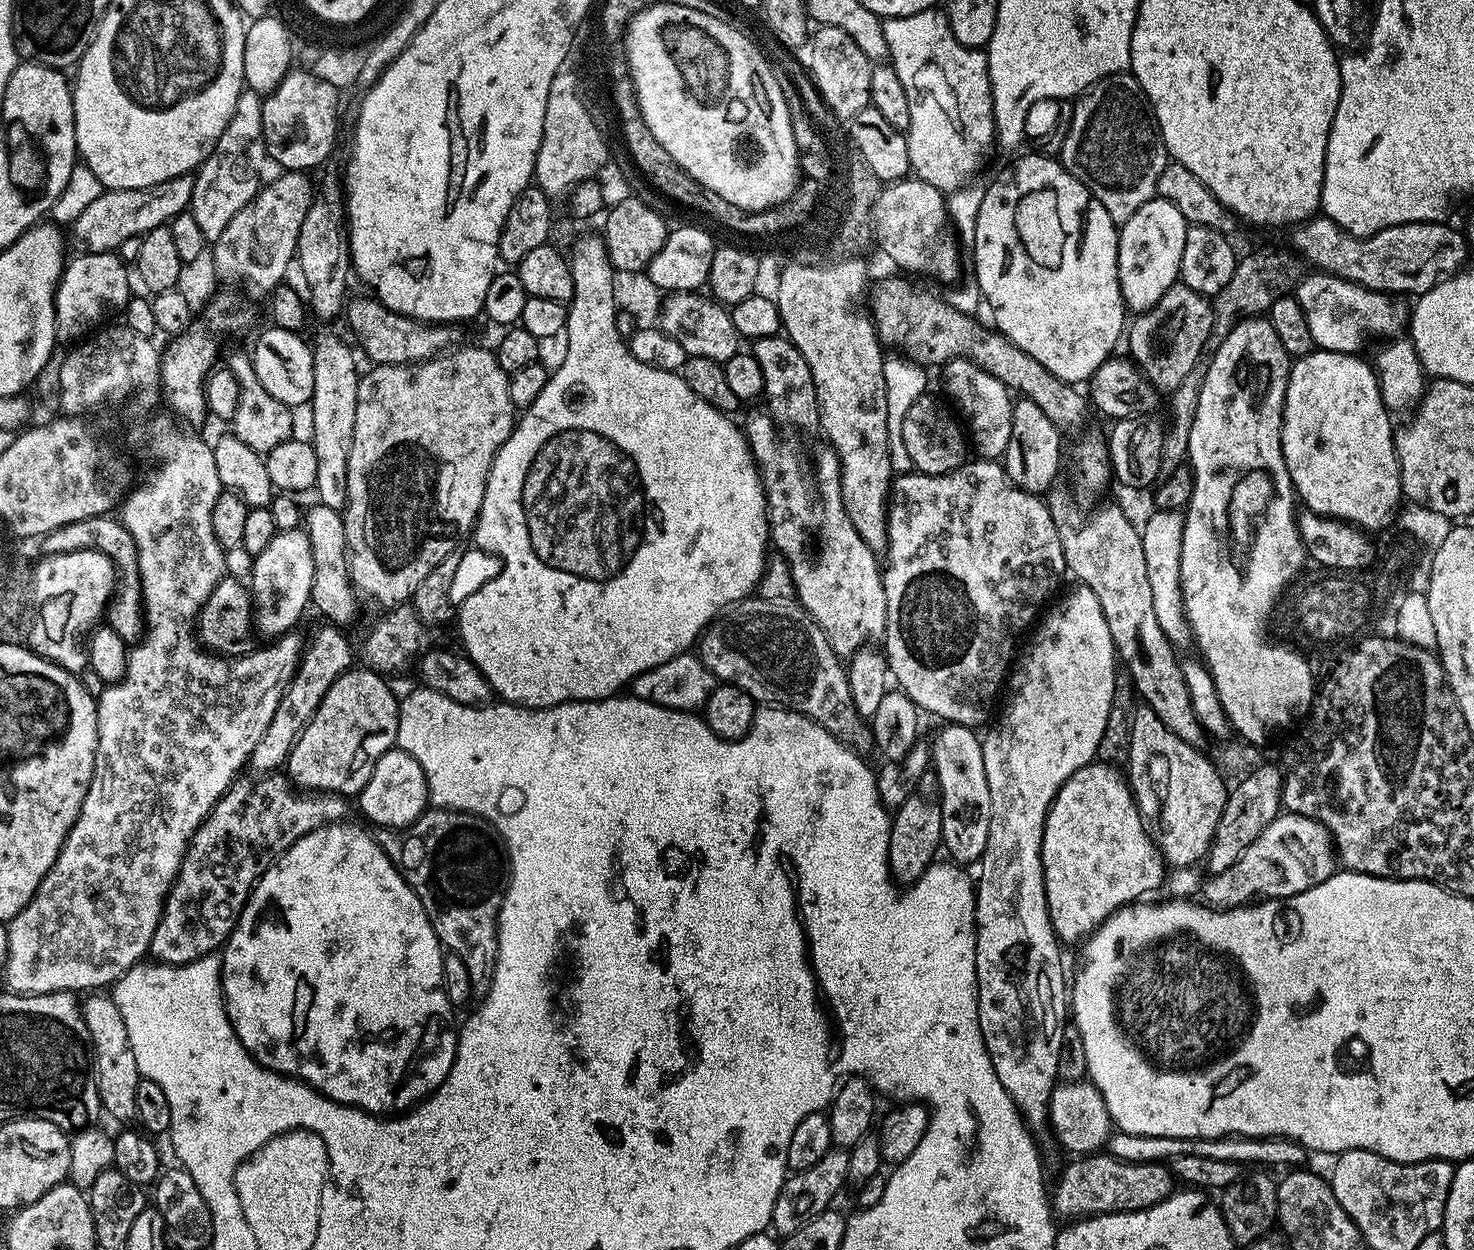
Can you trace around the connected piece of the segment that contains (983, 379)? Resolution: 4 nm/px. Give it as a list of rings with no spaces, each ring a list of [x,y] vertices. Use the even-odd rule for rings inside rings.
[[[967,358],[948,361],[943,365],[942,372],[944,372],[944,388],[948,391],[949,398],[953,400],[951,403],[958,412],[960,407],[959,415],[966,425],[971,451],[981,460],[999,461],[1010,442],[1010,422],[1014,403],[1010,390],[1002,382],[998,382],[994,374],[982,370],[982,366]]]

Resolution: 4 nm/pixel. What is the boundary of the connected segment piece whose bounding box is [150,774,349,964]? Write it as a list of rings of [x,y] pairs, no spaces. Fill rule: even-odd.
[[[264,774],[255,784],[252,780],[237,778],[222,794],[222,798],[210,810],[210,814],[198,826],[190,838],[182,866],[164,903],[164,913],[150,949],[153,961],[161,964],[189,964],[203,956],[213,955],[223,949],[224,941],[240,916],[248,893],[252,891],[260,875],[298,838],[310,834],[327,824],[338,824],[345,819],[349,801],[337,792],[309,792],[301,790],[284,774]]]

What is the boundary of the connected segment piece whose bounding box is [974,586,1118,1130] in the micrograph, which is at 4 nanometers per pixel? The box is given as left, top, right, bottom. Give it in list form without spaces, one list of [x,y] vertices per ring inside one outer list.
[[[1083,586],[1075,587],[1070,589],[1056,605],[1053,603],[1043,613],[1042,619],[1035,625],[1035,628],[1037,628],[1036,633],[1032,636],[1032,641],[1025,646],[1024,653],[1022,653],[1022,648],[1019,655],[1015,657],[1014,667],[1006,680],[1008,701],[1004,704],[1004,713],[1001,714],[996,728],[990,729],[988,737],[985,735],[982,740],[982,758],[986,766],[986,784],[990,786],[990,794],[986,797],[986,807],[990,810],[990,822],[986,834],[986,850],[980,855],[978,861],[980,880],[978,876],[974,884],[976,890],[978,1026],[982,1030],[986,1050],[994,1062],[998,1082],[1002,1082],[1002,1086],[1006,1086],[1006,1094],[1010,1094],[1010,1098],[1016,1104],[1017,1112],[1023,1116],[1025,1124],[1032,1130],[1037,1130],[1036,1128],[1047,1129],[1049,1127],[1048,1107],[1052,1101],[1052,1091],[1055,1090],[1058,1083],[1058,1050],[1062,1050],[1062,1034],[1070,1020],[1070,992],[1066,987],[1066,980],[1064,984],[1064,960],[1060,957],[1061,945],[1057,941],[1056,931],[1052,925],[1052,919],[1048,913],[1048,903],[1046,902],[1046,886],[1044,885],[1042,854],[1040,853],[1044,823],[1046,822],[1046,814],[1056,797],[1056,792],[1066,782],[1066,778],[1070,778],[1070,774],[1074,774],[1082,766],[1093,763],[1097,759],[1098,742],[1102,742],[1102,730],[1106,730],[1106,718],[1110,718],[1110,706],[1114,698],[1118,675],[1116,647],[1110,638],[1110,626],[1106,626],[1106,614],[1102,614],[1102,602],[1098,602],[1094,590]]]

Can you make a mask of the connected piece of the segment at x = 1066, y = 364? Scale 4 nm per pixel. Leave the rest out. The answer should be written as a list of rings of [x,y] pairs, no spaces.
[[[1048,154],[1031,155],[1018,157],[1009,168],[1004,168],[997,174],[996,181],[992,185],[987,185],[984,188],[982,206],[978,210],[976,219],[976,229],[970,241],[972,260],[976,263],[974,283],[980,289],[980,295],[986,308],[988,304],[989,310],[992,311],[993,321],[991,320],[991,323],[997,332],[1010,338],[1010,342],[1014,342],[1014,346],[1018,346],[1018,350],[1026,350],[1026,354],[1030,354],[1030,358],[1042,362],[1042,366],[1046,366],[1046,370],[1050,370],[1050,374],[1054,374],[1054,378],[1062,378],[1067,384],[1079,385],[1081,382],[1091,380],[1094,370],[1098,370],[1098,366],[1102,366],[1102,362],[1110,359],[1115,353],[1112,351],[1115,350],[1116,343],[1119,340],[1121,343],[1126,332],[1126,319],[1124,320],[1126,309],[1118,278],[1120,233],[1117,221],[1110,218],[1106,206],[1102,206],[1102,202],[1098,202],[1098,198],[1094,198],[1090,194],[1090,190],[1085,184],[1078,182],[1078,178],[1074,178],[1074,174],[1066,171],[1059,159]]]

